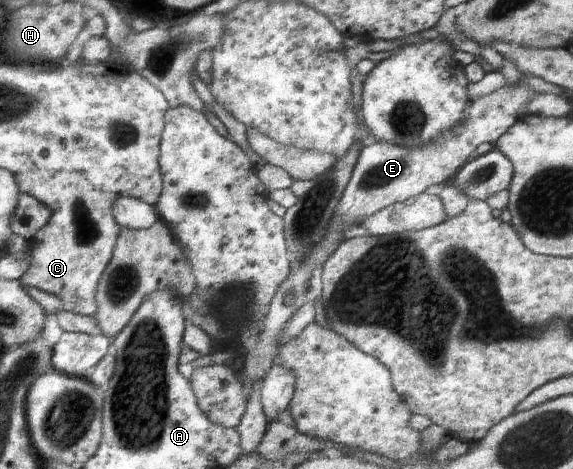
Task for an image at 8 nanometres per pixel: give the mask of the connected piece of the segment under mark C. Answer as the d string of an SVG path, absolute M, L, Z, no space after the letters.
M46 169L32 170L27 173L16 173L17 186L40 202L49 207L52 216L48 224L32 238L34 248L31 250L31 261L27 271L21 276L22 286L34 286L48 294L53 294L61 300L61 308L65 311L93 316L97 313L96 290L101 274L105 271L113 258L113 252L122 231L122 227L113 217L113 206L118 196L110 191L102 191L96 188L86 178L85 174L58 169L47 171Z

